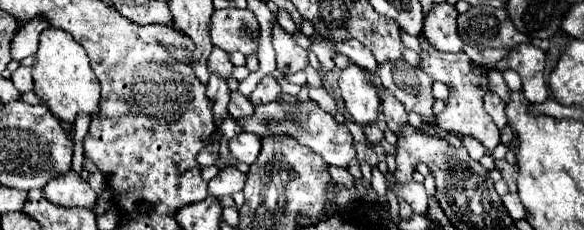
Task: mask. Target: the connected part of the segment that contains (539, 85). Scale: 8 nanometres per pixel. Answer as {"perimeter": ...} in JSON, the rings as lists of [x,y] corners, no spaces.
{"perimeter":[[[519,44],[511,50],[509,58],[501,60],[497,66],[498,71],[511,68],[519,72],[523,80],[523,93],[531,103],[545,102],[547,100],[547,88],[545,88],[545,52],[533,44]]]}

